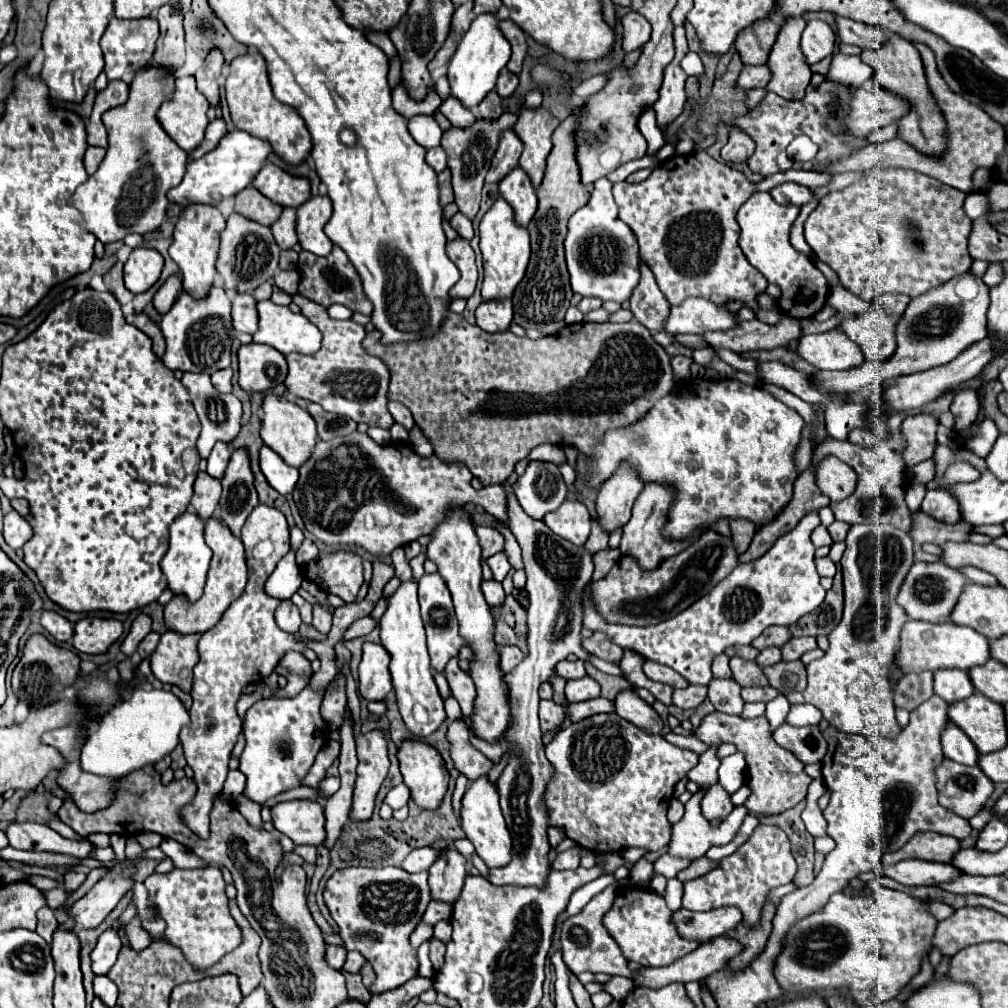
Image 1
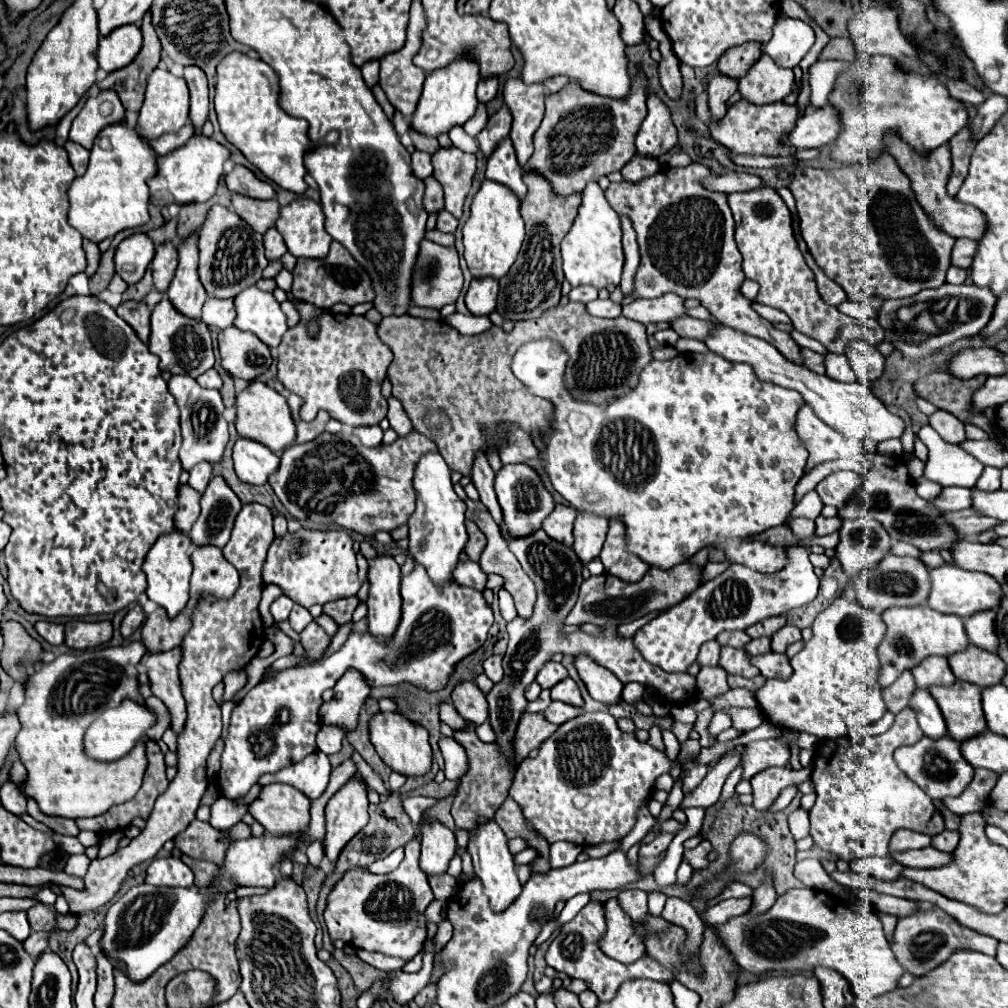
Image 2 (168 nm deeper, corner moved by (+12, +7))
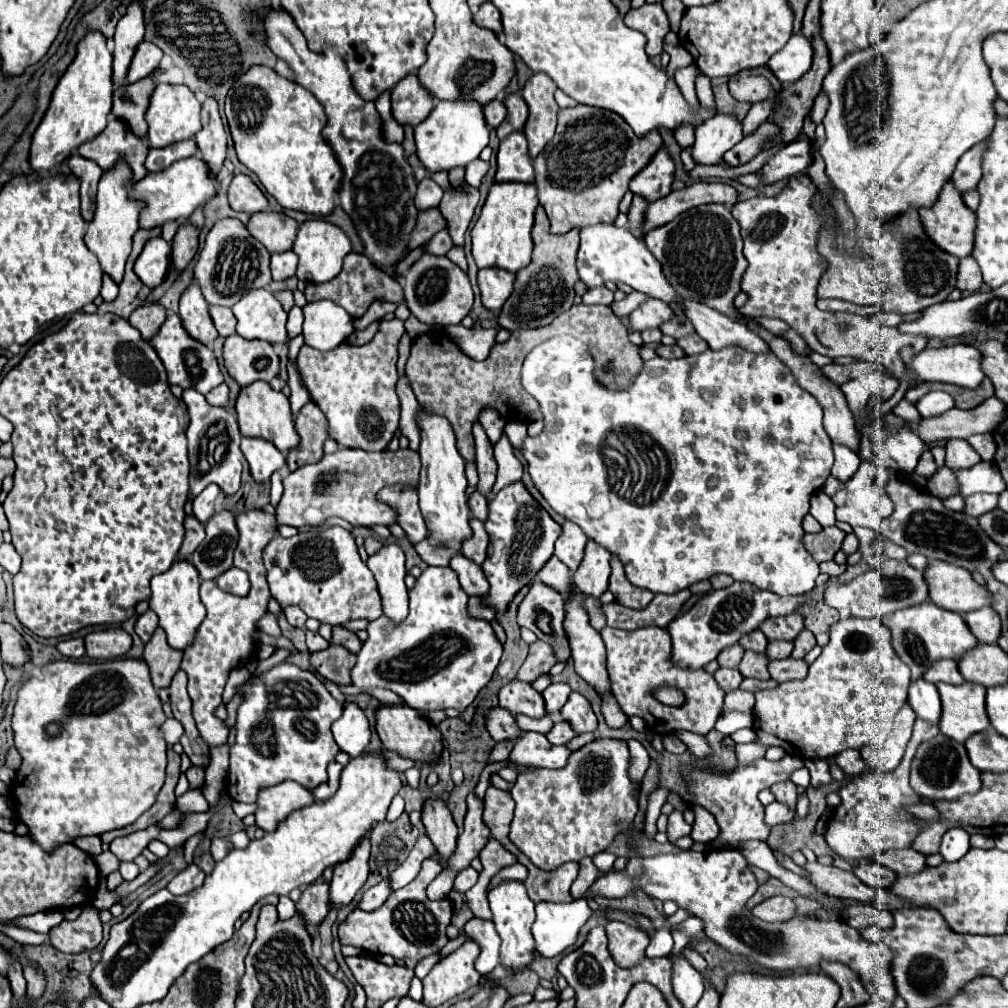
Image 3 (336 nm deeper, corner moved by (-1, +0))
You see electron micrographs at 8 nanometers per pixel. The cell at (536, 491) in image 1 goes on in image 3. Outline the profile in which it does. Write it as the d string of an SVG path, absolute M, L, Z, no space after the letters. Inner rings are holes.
M513 482L505 486L501 492L491 496L487 506L489 506L489 514L485 520L485 530L489 534L489 558L481 564L481 570L491 588L489 594L483 596L483 604L491 606L495 612L505 612L511 600L515 598L515 594L523 586L527 586L537 576L537 570L541 570L541 566L545 566L545 562L553 556L553 544L561 534L561 526L555 520L551 520L551 516L533 500L533 496L527 492L523 482Z

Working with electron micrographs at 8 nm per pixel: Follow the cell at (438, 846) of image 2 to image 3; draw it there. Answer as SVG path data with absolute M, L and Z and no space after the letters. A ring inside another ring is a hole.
M439 798L425 800L423 810L421 810L421 822L425 826L427 836L437 846L439 854L449 858L455 852L459 834L457 834L457 826L453 822L453 816L451 816L447 804Z

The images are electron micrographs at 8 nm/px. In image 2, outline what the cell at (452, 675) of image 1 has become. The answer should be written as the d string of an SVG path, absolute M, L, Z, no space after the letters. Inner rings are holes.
M460 681L454 691L452 691L452 703L456 711L466 719L476 725L484 723L488 717L488 705L486 705L486 695L472 683L472 681Z

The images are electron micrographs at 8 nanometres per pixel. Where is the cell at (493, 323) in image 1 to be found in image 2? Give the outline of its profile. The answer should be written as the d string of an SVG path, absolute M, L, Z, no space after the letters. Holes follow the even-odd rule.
M474 279L466 293L466 307L472 315L490 315L496 309L496 295L496 279Z

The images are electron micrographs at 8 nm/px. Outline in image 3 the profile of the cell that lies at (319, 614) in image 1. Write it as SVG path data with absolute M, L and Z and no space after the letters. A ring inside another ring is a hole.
M329 646L327 650L311 654L311 666L317 668L323 678L339 686L351 686L351 668L355 666L355 656L343 646Z

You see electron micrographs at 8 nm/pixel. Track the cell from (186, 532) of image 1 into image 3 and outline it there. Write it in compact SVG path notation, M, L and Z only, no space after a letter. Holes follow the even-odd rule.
M175 562L167 572L151 580L149 608L157 614L159 626L167 634L167 644L175 650L185 650L193 644L197 628L205 620L205 606L199 600L199 574L191 562Z

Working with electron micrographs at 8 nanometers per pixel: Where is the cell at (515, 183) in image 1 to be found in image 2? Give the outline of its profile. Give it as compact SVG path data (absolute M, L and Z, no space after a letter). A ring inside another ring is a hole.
M504 139L496 147L496 151L488 157L486 179L508 187L510 191L514 191L518 195L518 199L524 199L526 185L522 181L522 167L516 161L516 155L514 155L510 139Z

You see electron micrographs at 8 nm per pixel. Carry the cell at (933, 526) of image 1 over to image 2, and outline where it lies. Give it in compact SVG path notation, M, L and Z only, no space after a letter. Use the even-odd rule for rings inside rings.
M964 509L964 511L950 511L950 513L944 513L944 519L948 519L948 523L952 523L952 527L958 531L960 537L974 537L986 529L992 529L998 519L992 519L992 517L982 517L978 513L974 513L972 509Z

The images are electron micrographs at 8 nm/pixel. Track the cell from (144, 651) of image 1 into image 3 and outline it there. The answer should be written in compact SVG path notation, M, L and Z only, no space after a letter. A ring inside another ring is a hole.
M123 658L123 660L107 660L107 662L99 662L99 664L77 662L77 660L57 660L57 662L49 662L47 666L43 666L39 676L29 678L19 688L15 710L13 710L13 720L11 720L15 748L21 754L21 766L19 766L15 780L11 784L11 794L17 800L17 802L13 802L13 810L15 810L17 820L27 826L27 830L29 830L27 836L33 838L33 842L39 842L39 846L47 854L51 854L53 848L59 848L63 844L73 844L77 838L101 836L103 832L133 824L143 812L147 812L153 806L153 802L165 782L165 766L167 766L165 750L167 750L167 746L165 746L165 738L161 734L163 722L165 722L165 714L161 708L161 700L157 696L157 690L151 684L149 670L143 660Z

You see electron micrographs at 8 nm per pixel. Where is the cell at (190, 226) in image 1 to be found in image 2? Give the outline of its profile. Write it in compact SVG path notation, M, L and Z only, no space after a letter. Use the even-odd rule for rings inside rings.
M198 231L188 235L178 243L178 269L168 289L168 299L172 305L186 317L200 319L202 305L206 301L204 285L196 275L198 267L198 247L196 247Z

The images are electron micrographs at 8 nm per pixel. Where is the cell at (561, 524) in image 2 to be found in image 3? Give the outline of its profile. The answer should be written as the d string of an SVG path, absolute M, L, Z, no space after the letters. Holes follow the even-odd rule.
M565 522L563 532L561 532L559 540L555 542L555 556L561 562L565 562L565 566L569 566L569 570L575 572L583 560L585 544L587 544L585 532L579 526L575 526L573 522Z

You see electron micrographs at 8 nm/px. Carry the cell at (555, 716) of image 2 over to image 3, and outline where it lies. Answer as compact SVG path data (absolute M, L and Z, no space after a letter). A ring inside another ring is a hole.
M557 722L553 726L553 730L547 734L547 740L551 744L565 744L575 736L575 732L571 730L571 726L567 726L567 722Z

